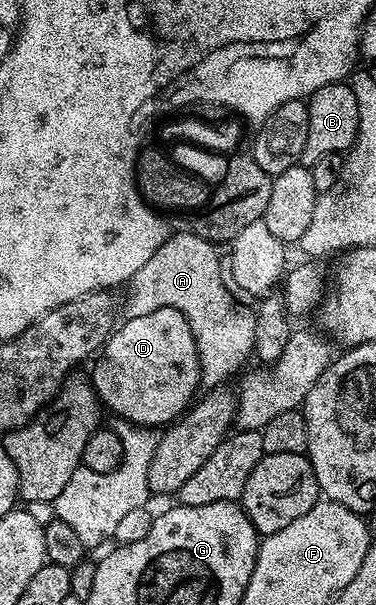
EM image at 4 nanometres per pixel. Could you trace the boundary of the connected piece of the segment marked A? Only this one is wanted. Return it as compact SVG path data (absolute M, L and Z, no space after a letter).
M194 232L172 233L126 287L128 315L145 316L157 308L177 308L189 320L199 353L201 382L207 388L224 385L230 374L238 375L255 349L255 310L242 306L240 299L227 291L221 280L221 255L215 250Z

